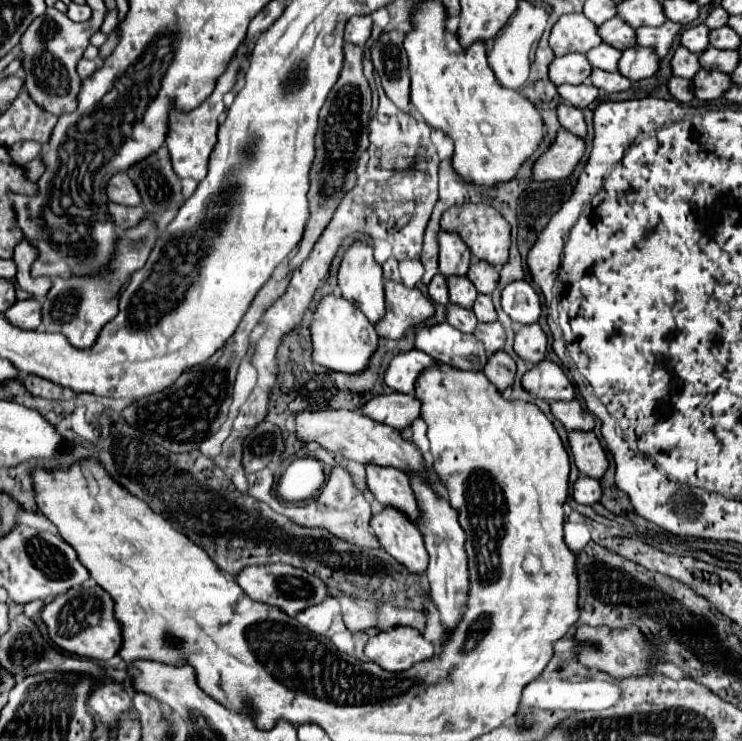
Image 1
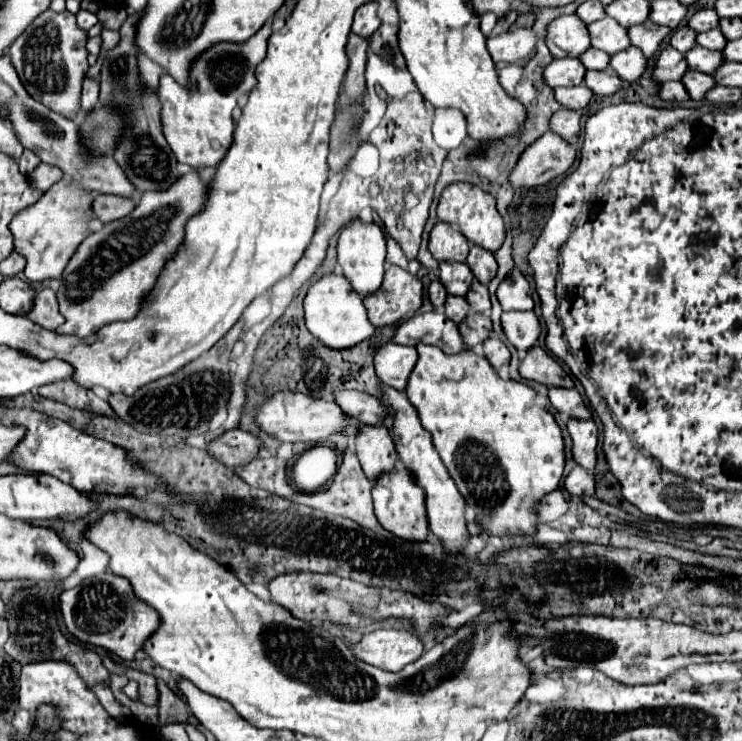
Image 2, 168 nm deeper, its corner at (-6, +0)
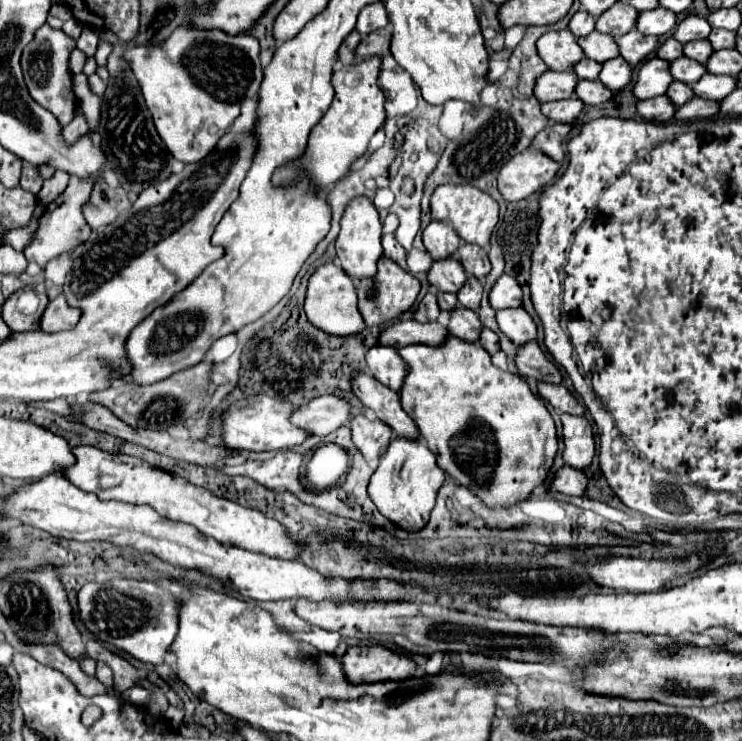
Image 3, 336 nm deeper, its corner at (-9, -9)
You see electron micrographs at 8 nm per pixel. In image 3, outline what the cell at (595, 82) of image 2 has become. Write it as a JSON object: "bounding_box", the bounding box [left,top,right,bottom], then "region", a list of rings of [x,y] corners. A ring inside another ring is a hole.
{"bounding_box":[576,80,612,104],"region":[[[578,80],[576,84],[576,96],[584,102],[584,104],[602,104],[606,100],[612,98],[612,90],[608,90],[606,86],[602,86],[602,82],[598,80]]]}

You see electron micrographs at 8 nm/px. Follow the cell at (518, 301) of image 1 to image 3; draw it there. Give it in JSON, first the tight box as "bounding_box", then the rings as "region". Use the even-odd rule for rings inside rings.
{"bounding_box":[490,274,522,310],"region":[[[502,274],[496,280],[496,284],[492,286],[492,290],[490,290],[490,306],[494,310],[522,306],[522,290],[520,290],[520,284],[512,276]]]}

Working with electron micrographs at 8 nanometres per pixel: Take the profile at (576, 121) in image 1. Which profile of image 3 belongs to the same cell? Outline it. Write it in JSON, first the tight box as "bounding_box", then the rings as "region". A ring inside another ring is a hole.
{"bounding_box":[530,124,570,162],"region":[[[568,124],[548,126],[548,128],[540,130],[540,132],[534,136],[534,142],[530,144],[530,148],[544,152],[546,156],[550,156],[550,158],[556,160],[556,162],[562,162],[564,156],[566,156],[564,142],[566,142],[568,132],[570,132],[570,126],[568,126]]]}

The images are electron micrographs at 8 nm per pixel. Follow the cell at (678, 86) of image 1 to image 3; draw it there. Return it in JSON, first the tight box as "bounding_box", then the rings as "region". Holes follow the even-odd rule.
{"bounding_box":[636,96,676,122],"region":[[[658,96],[658,98],[650,98],[650,100],[638,100],[636,110],[648,122],[670,122],[674,118],[676,108],[668,98]]]}

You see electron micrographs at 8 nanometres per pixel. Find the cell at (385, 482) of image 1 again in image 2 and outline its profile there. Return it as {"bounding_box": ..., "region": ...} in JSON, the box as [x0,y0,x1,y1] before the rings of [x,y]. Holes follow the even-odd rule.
{"bounding_box":[355,425,397,483],"region":[[[363,425],[355,437],[359,463],[371,483],[375,483],[383,473],[391,473],[397,465],[397,451],[387,427]]]}

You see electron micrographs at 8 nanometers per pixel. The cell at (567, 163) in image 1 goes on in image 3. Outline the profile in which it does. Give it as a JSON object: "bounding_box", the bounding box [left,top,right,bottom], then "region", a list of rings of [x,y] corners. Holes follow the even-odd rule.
{"bounding_box":[498,150,558,202],"region":[[[538,150],[516,154],[498,174],[498,190],[506,202],[518,202],[550,184],[558,172],[558,164]]]}

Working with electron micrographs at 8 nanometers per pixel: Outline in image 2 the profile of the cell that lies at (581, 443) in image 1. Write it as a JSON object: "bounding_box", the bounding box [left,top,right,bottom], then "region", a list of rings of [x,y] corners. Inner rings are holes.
{"bounding_box":[567,419,597,471],"region":[[[571,419],[567,423],[567,431],[573,439],[573,459],[577,461],[577,465],[581,465],[587,471],[595,469],[597,463],[597,425],[593,421],[575,421]]]}

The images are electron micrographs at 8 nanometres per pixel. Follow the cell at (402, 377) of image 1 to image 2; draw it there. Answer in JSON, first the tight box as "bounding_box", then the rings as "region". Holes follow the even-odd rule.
{"bounding_box":[375,343,419,391],"region":[[[387,343],[375,355],[377,377],[381,377],[383,385],[389,385],[397,391],[405,391],[417,357],[419,353],[415,347]]]}

